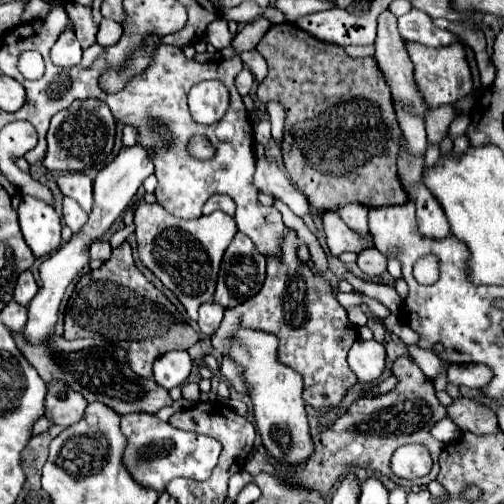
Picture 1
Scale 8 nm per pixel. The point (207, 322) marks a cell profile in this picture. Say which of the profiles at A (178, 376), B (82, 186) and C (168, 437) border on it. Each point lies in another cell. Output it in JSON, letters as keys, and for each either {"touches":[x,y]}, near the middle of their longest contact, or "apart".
{"A":"apart","B":"apart","C":"apart"}

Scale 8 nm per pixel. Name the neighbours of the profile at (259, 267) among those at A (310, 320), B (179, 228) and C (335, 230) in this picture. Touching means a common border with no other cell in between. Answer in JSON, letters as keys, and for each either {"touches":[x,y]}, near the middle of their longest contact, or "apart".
{"A":{"touches":[257,291]},"B":{"touches":[220,265]},"C":"apart"}

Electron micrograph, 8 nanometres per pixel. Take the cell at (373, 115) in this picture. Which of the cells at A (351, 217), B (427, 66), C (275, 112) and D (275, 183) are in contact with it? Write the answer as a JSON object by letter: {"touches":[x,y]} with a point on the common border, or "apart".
{"A":{"touches":[353,202]},"B":"apart","C":{"touches":[284,118]},"D":{"touches":[299,189]}}

